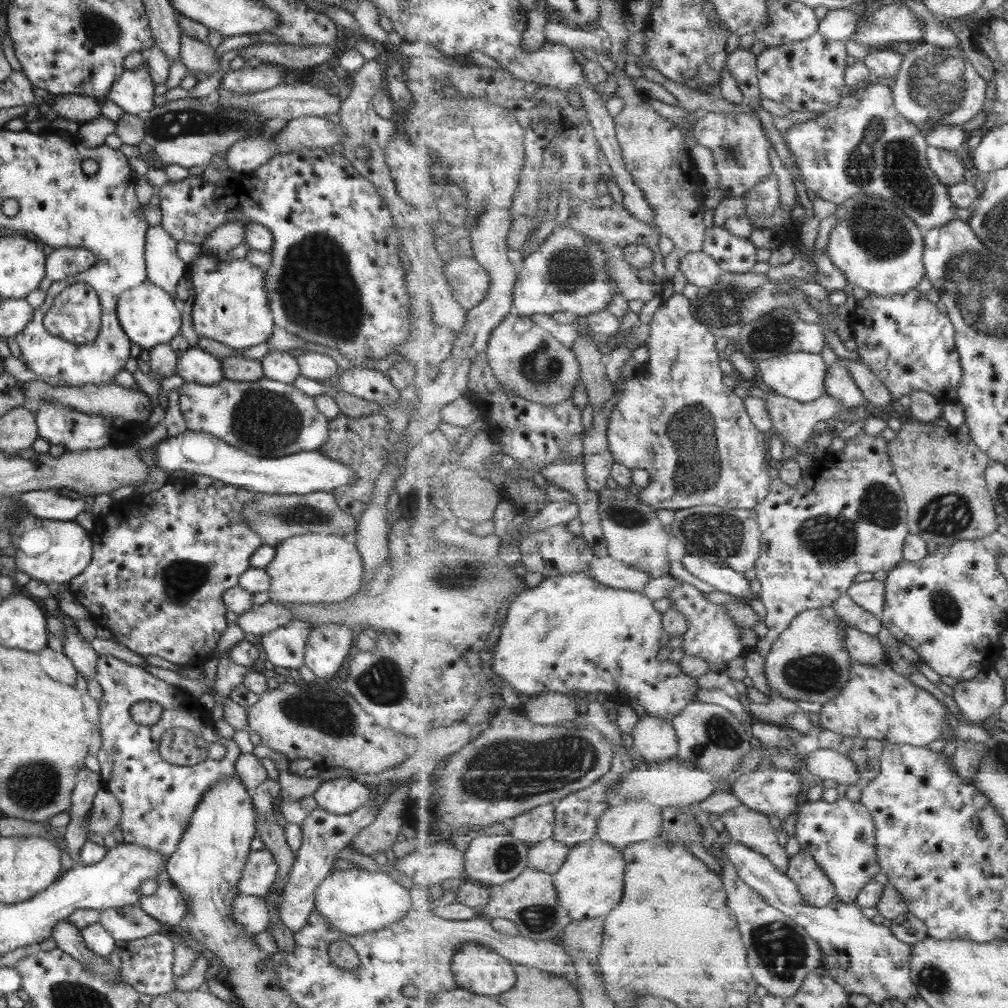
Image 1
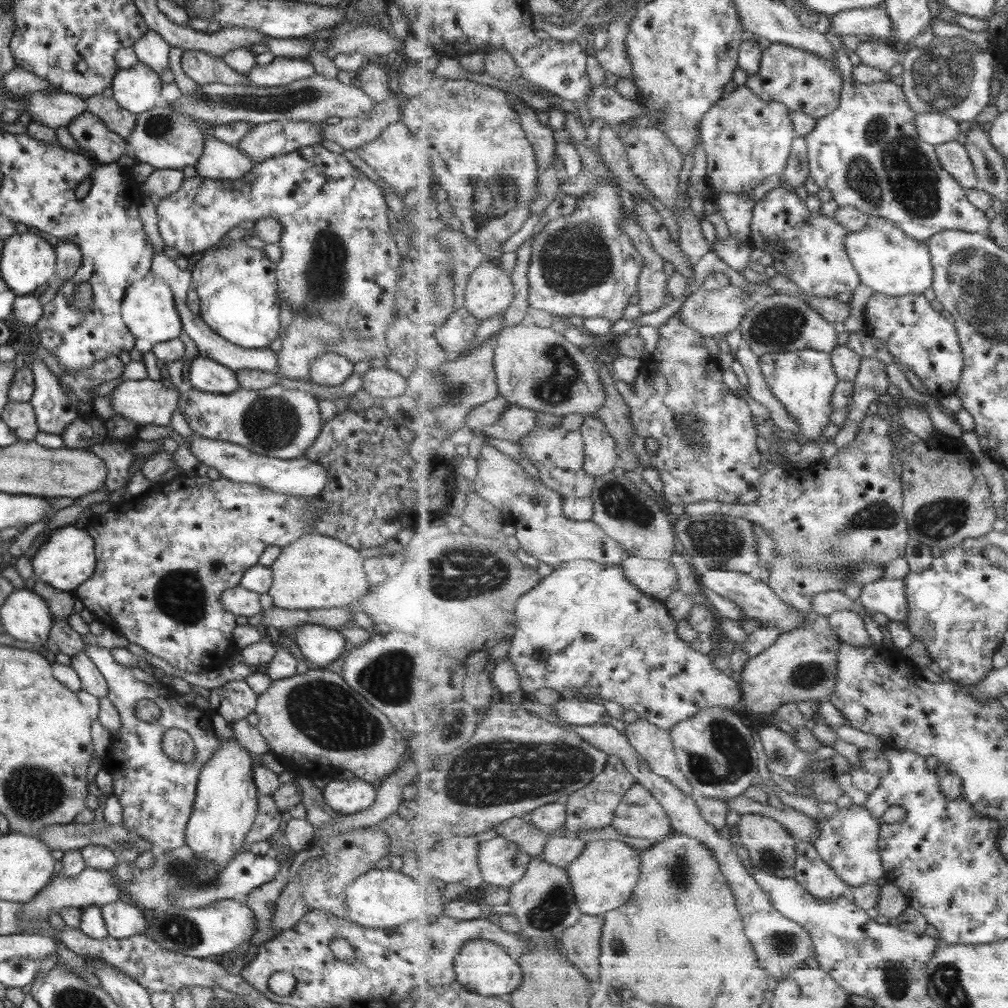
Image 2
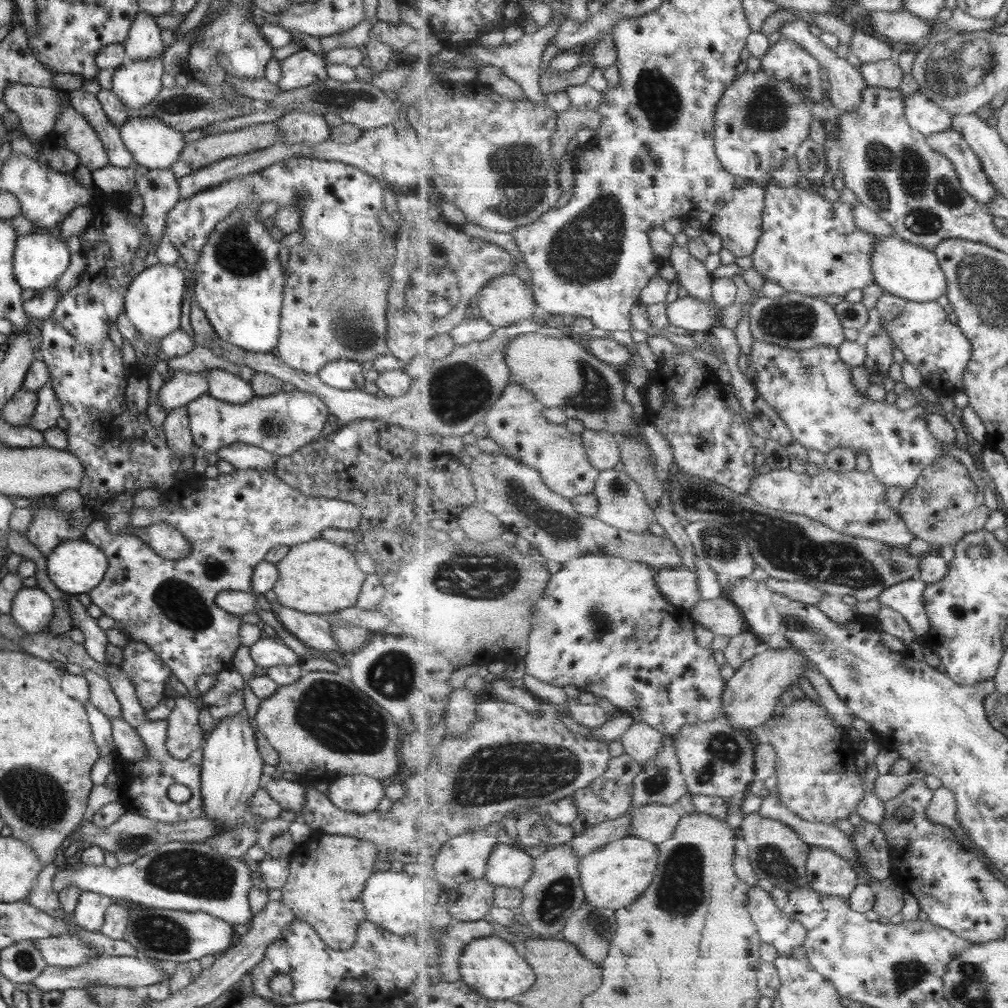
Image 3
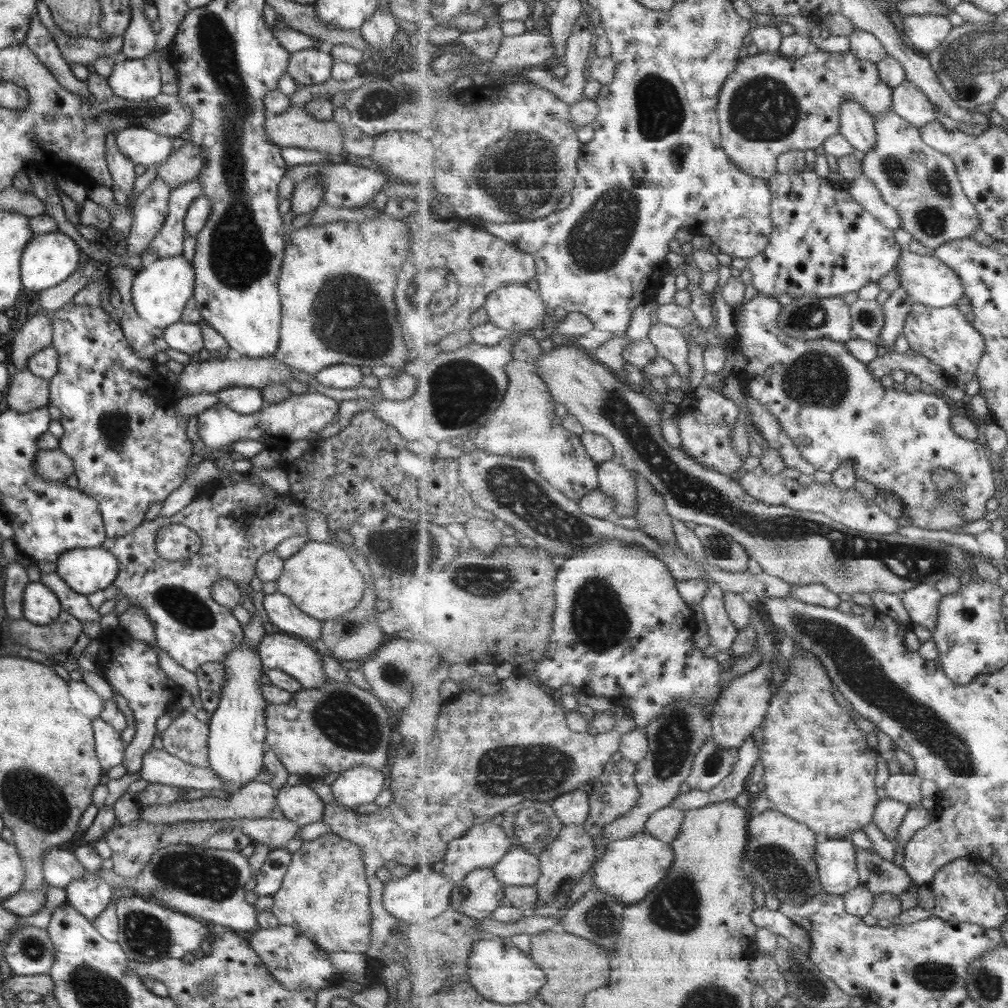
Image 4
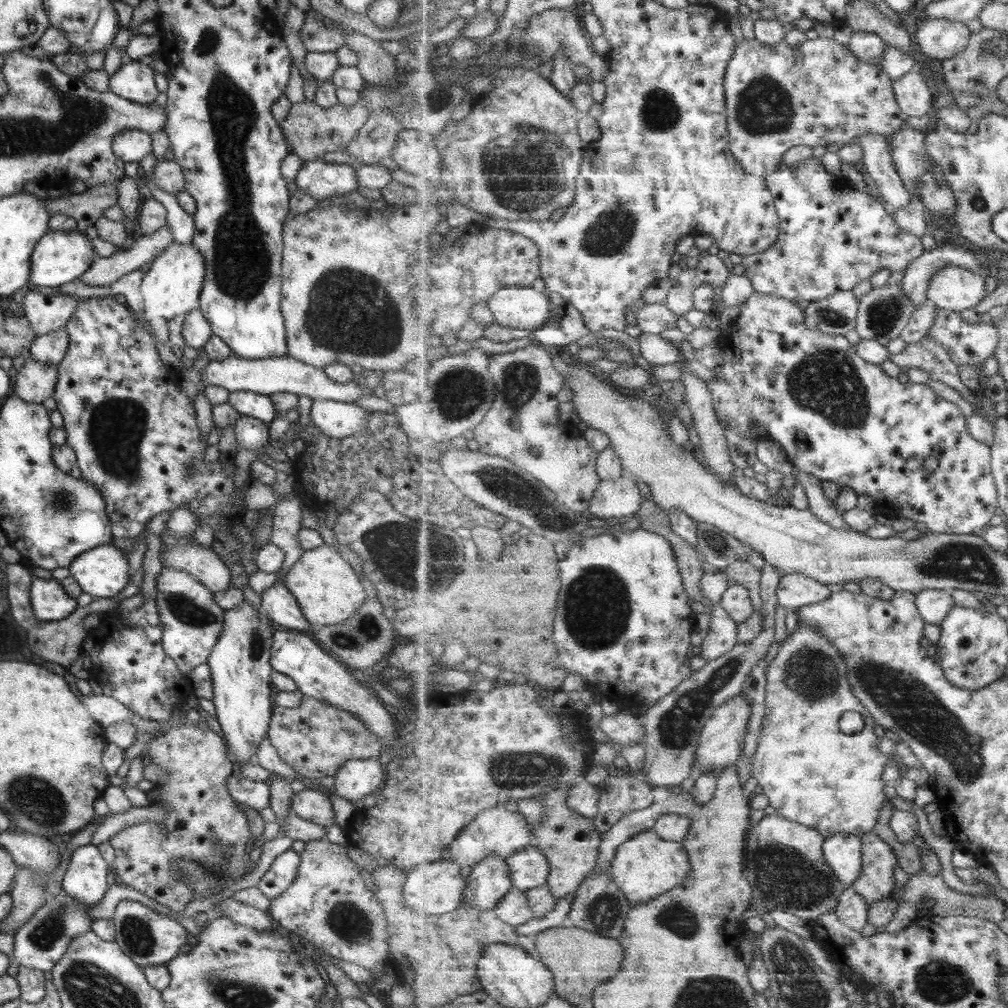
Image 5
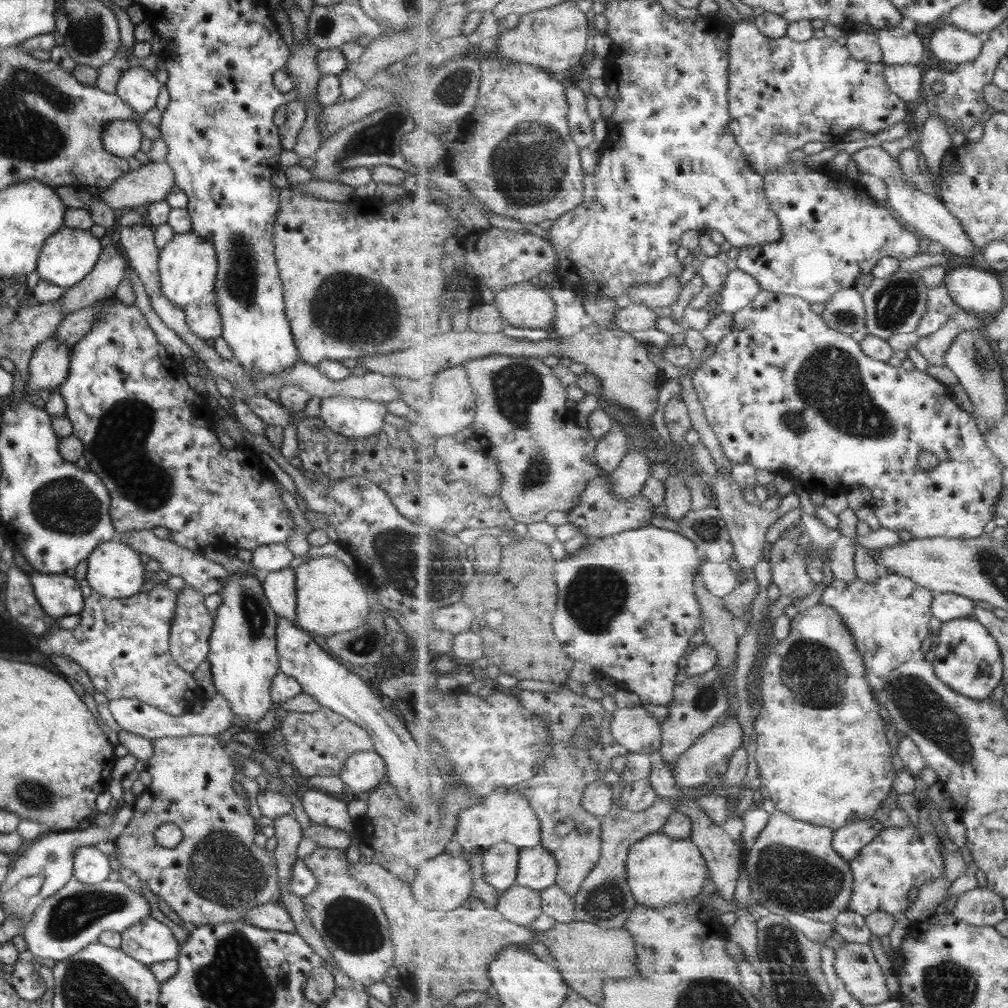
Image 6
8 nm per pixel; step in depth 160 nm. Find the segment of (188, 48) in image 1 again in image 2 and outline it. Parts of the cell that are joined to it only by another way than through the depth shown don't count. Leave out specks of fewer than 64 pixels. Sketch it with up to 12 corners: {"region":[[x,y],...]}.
{"region":[[182,51],[180,68],[195,84],[249,86],[219,57]]}

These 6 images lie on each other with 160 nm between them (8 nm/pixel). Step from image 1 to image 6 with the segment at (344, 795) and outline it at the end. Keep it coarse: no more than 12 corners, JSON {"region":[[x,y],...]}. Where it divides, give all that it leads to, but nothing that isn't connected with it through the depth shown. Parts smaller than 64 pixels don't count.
{"region":[[372,748],[355,752],[338,772],[353,795],[371,791],[385,776]]}

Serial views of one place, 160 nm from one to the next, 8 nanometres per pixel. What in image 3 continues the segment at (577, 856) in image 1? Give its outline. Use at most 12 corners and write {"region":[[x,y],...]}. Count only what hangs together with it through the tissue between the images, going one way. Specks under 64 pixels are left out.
{"region":[[615,840],[580,860],[586,903],[631,906],[652,884],[660,849]]}

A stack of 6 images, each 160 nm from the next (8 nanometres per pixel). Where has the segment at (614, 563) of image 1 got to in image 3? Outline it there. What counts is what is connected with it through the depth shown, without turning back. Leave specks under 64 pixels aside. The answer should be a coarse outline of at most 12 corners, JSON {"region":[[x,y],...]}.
{"region":[[660,568],[657,585],[685,609],[702,600],[698,576],[687,568]]}

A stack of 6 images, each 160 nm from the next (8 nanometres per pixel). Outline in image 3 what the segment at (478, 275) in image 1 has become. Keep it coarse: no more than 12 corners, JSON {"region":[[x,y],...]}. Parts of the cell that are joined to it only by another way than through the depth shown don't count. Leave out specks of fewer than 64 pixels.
{"region":[[513,274],[492,278],[477,301],[497,327],[541,311],[534,291]]}

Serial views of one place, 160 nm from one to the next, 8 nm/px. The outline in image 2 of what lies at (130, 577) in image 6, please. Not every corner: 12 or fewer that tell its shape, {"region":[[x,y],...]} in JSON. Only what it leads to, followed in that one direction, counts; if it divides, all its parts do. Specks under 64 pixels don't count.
{"region":[[84,528],[51,530],[28,557],[33,577],[73,594],[95,569]]}

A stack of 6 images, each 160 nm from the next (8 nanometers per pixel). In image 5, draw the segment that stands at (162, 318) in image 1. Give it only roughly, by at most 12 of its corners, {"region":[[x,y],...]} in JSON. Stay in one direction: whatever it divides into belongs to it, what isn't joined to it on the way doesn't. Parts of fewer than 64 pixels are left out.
{"region":[[173,242],[139,285],[148,318],[198,308],[205,267]]}

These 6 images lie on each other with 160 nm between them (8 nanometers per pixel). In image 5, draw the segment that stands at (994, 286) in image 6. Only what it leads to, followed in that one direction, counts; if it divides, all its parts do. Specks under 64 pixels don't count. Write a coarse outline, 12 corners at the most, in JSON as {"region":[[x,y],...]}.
{"region":[[960,266],[933,273],[928,300],[961,312],[984,300],[985,276]]}

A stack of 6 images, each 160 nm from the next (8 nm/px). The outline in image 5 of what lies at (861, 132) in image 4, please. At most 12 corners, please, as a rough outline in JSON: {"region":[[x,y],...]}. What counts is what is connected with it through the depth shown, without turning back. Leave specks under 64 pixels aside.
{"region":[[883,135],[860,136],[863,164],[883,202],[911,204]]}

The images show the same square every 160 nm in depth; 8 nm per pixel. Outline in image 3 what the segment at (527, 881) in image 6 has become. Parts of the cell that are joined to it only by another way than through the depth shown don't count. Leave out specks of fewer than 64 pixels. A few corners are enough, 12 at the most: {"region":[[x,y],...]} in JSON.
{"region":[[496,844],[486,879],[520,888],[534,873],[529,850]]}

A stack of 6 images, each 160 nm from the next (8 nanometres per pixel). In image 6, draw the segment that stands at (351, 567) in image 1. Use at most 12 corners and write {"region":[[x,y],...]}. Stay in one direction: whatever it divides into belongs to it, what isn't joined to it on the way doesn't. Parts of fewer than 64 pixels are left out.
{"region":[[331,556],[294,569],[295,624],[331,636],[359,628],[371,603]]}

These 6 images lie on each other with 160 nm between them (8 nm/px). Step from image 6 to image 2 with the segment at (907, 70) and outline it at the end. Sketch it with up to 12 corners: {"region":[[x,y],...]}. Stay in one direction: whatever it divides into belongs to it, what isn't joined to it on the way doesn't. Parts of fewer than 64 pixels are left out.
{"region":[[935,112],[916,115],[921,139],[935,146],[957,141],[959,122]]}

